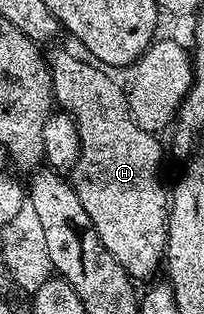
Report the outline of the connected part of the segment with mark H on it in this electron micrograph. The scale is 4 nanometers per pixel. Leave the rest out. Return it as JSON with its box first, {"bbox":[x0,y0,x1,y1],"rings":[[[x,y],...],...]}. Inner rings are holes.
{"bbox":[47,51,169,280],"rings":[[[56,51],[47,56],[48,68],[52,74],[52,94],[57,108],[63,109],[76,122],[80,138],[80,156],[74,168],[74,186],[82,209],[86,209],[94,225],[94,233],[106,245],[110,257],[126,269],[133,280],[151,280],[156,270],[161,270],[166,259],[168,245],[168,208],[169,196],[166,194],[166,183],[160,180],[160,166],[164,163],[164,151],[153,132],[140,129],[135,124],[128,104],[128,92],[120,88],[111,79],[103,66],[79,59],[68,51]]]}

